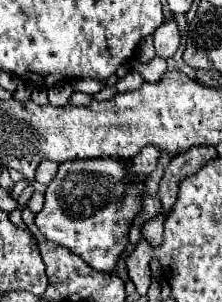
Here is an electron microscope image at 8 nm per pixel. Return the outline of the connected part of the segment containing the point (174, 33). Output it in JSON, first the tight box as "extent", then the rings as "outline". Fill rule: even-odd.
{"extent":[154,17,180,57],"outline":[[[170,17],[168,21],[164,21],[156,33],[154,33],[154,47],[156,47],[156,55],[158,57],[172,57],[180,47],[180,31],[176,25],[176,19]]]}

